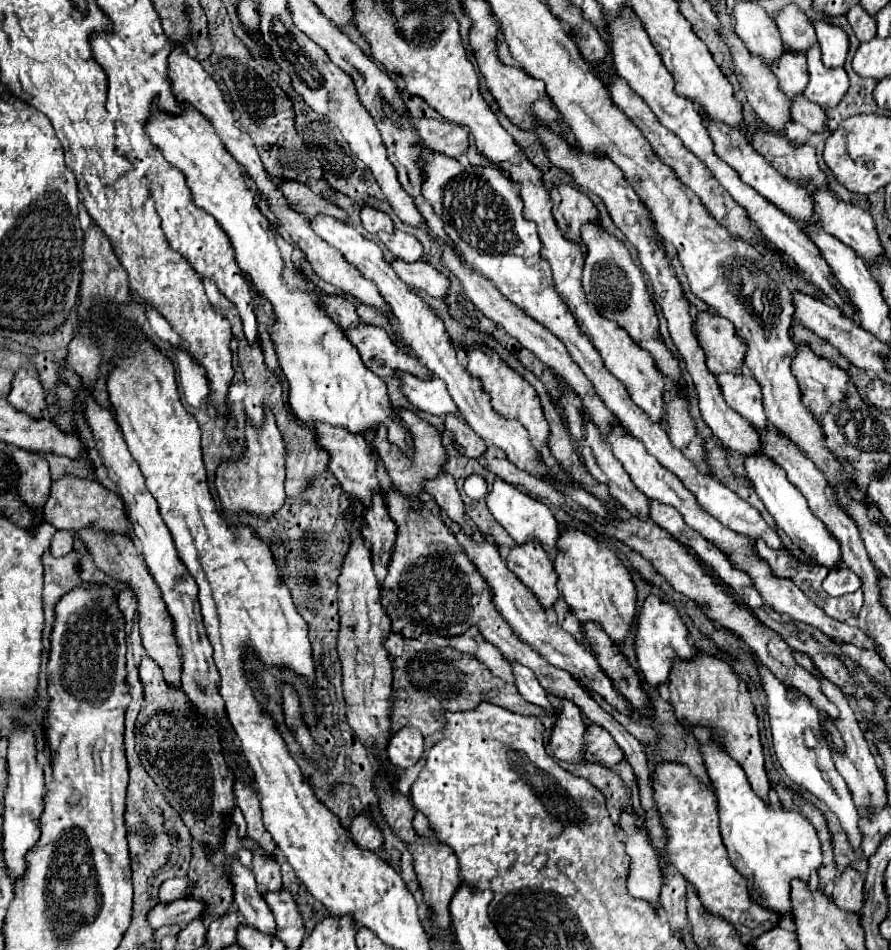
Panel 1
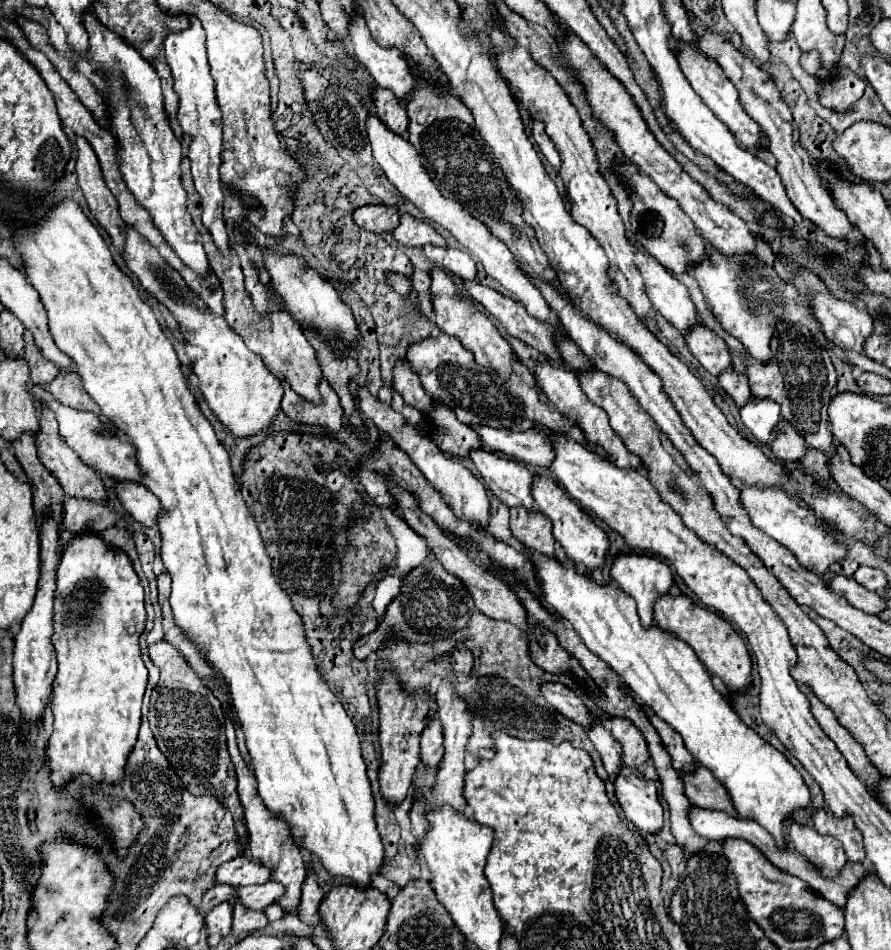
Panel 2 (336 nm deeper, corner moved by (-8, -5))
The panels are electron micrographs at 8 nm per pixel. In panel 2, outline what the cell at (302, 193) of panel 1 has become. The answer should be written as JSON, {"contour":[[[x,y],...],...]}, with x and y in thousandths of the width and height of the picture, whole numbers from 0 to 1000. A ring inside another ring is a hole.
{"contour":[[[411,216],[397,222],[397,233],[418,245],[440,245],[447,239],[449,224],[435,216]]]}

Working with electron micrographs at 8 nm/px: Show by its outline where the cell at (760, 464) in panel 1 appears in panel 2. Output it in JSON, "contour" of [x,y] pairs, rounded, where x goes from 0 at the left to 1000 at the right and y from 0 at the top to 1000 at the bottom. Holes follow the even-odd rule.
{"contour":[[[844,416],[844,422],[831,428],[831,439],[851,464],[864,466],[871,458],[871,447],[875,443],[875,426],[866,420]]]}

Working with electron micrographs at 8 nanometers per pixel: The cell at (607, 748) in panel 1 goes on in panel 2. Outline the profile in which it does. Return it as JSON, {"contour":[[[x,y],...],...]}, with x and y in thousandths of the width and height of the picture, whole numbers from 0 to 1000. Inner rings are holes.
{"contour":[[[698,755],[685,757],[685,769],[687,776],[698,784],[700,791],[698,797],[703,807],[716,807],[727,801],[730,795],[727,795],[725,778],[718,772],[718,767],[714,767],[712,761],[707,761],[707,757],[698,757]]]}

